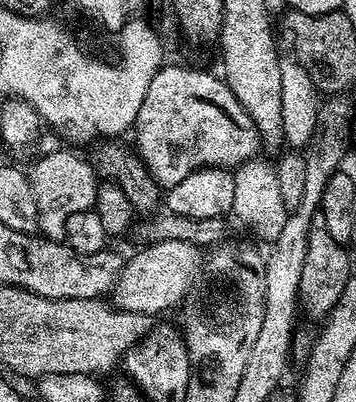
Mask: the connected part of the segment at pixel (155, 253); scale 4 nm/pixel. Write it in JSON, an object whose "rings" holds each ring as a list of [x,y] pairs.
{"rings":[[[162,241],[141,248],[131,259],[122,265],[122,274],[118,276],[112,292],[113,306],[119,311],[131,311],[151,317],[157,311],[177,308],[190,294],[191,287],[198,282],[204,266],[204,255],[197,247],[184,241]]]}

